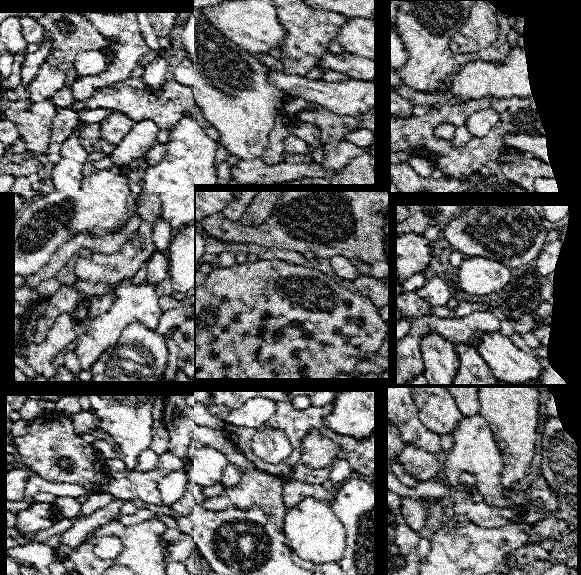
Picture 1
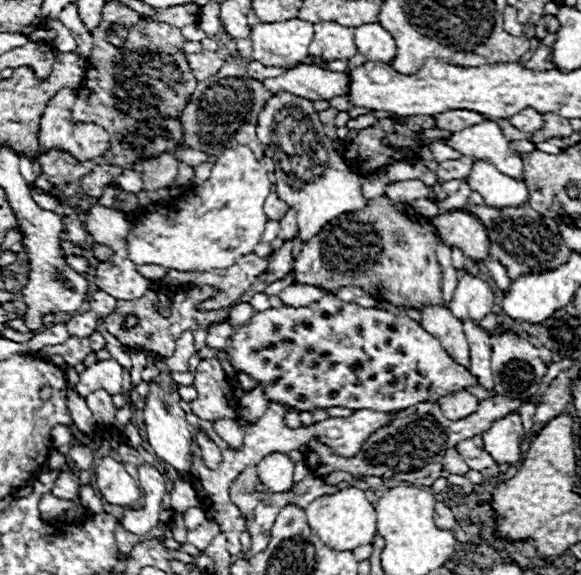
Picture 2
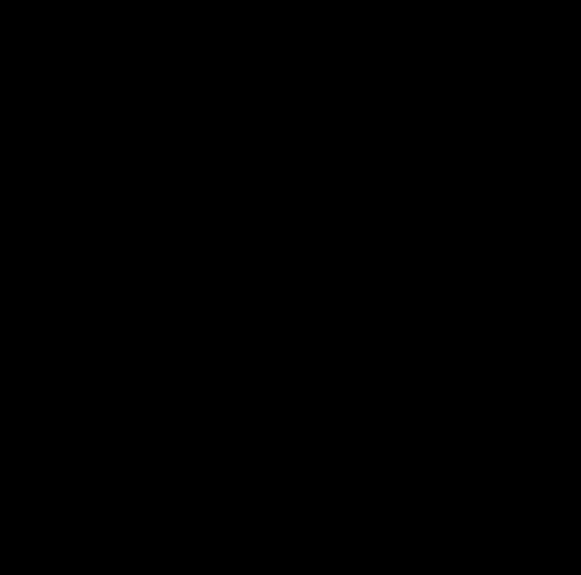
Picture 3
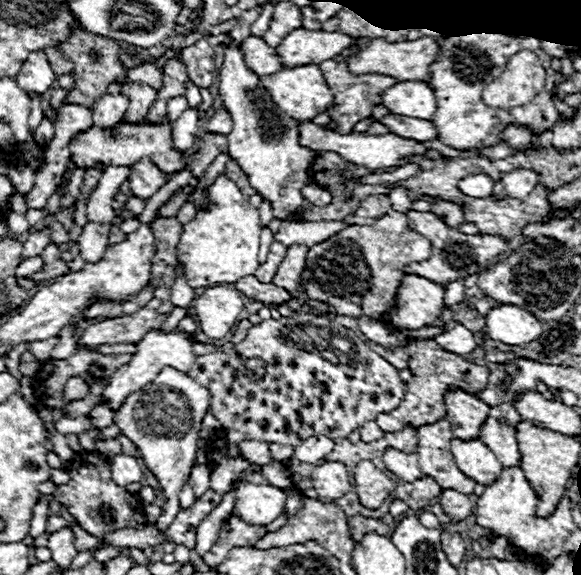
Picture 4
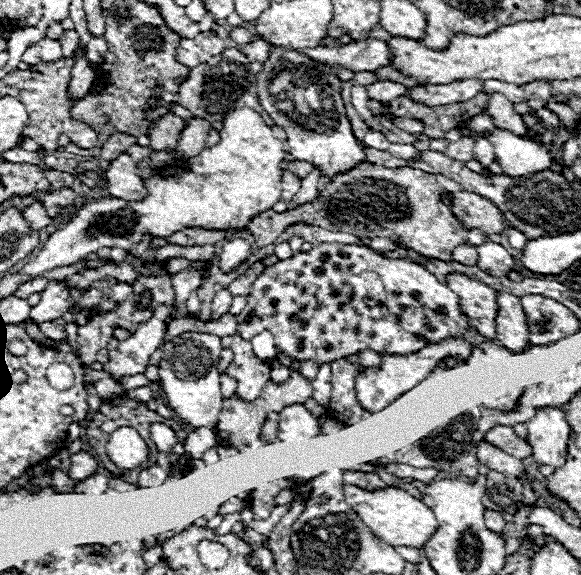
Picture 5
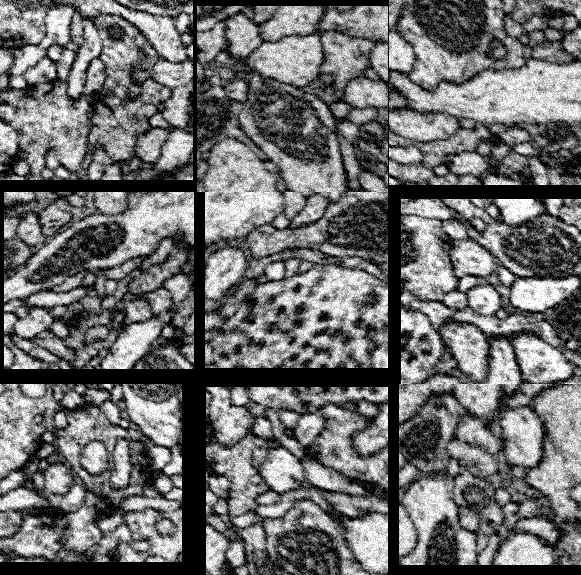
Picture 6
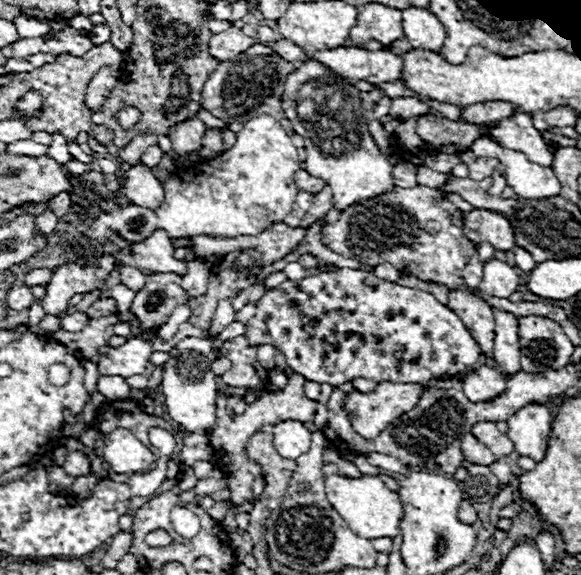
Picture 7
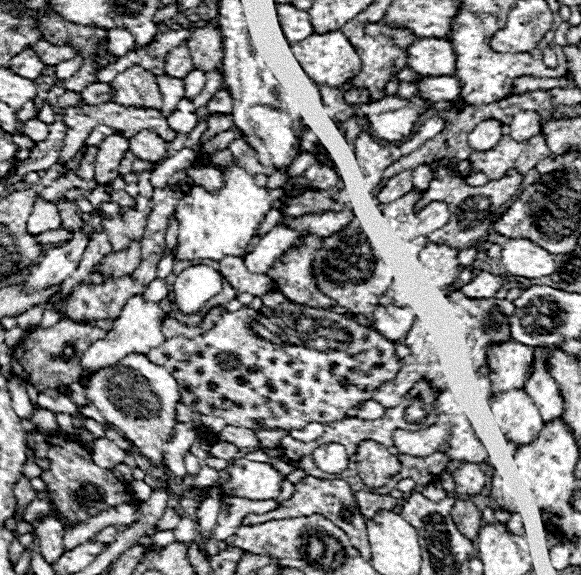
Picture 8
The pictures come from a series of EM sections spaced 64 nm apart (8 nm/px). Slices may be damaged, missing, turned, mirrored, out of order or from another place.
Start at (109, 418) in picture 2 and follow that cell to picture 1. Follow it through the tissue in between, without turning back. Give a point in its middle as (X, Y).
(31, 410)

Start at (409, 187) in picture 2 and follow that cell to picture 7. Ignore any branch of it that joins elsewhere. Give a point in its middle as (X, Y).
(428, 178)

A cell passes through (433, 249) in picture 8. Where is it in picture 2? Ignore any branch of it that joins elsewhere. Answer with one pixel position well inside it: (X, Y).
(466, 231)

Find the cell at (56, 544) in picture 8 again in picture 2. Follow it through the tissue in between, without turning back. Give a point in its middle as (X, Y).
(68, 486)

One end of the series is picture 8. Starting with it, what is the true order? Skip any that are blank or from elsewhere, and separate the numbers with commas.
8, 4, 1, 6, 5, 7, 2

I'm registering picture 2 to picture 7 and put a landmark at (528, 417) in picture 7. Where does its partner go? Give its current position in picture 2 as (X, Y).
(505, 434)

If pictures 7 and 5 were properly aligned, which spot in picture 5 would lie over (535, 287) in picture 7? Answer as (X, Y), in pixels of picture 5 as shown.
(531, 266)

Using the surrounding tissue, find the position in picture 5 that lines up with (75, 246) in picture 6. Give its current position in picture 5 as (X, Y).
(89, 227)

